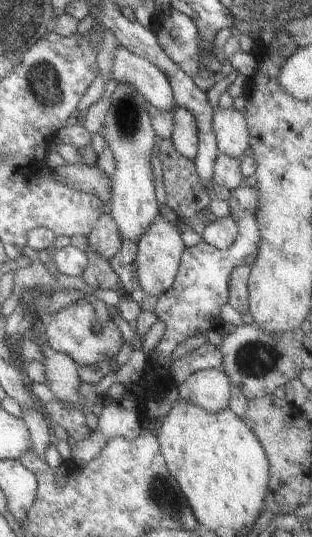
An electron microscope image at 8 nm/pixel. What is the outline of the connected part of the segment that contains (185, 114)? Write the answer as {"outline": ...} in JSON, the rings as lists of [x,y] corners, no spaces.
{"outline":[[[179,106],[173,112],[171,140],[180,155],[193,161],[197,154],[199,131],[195,117],[189,109]]]}

